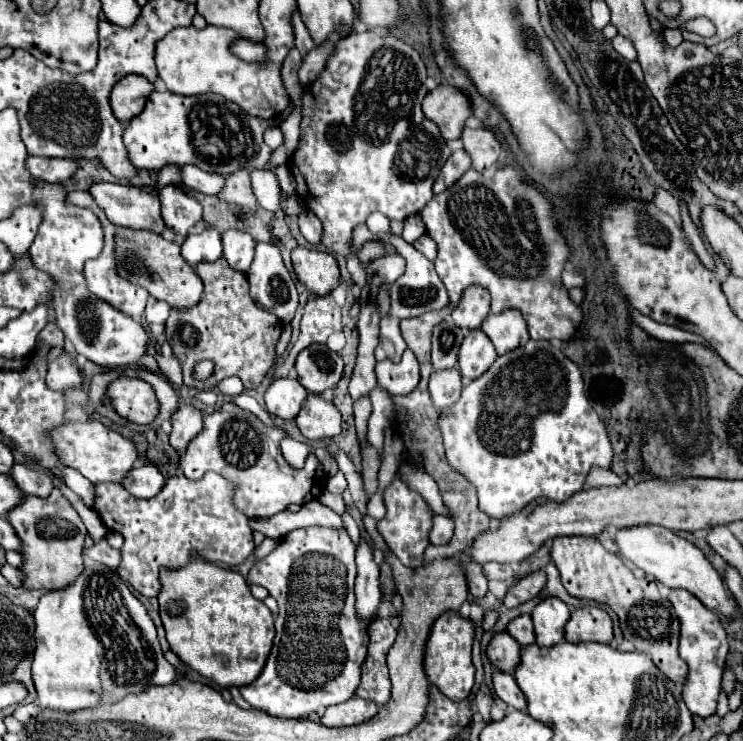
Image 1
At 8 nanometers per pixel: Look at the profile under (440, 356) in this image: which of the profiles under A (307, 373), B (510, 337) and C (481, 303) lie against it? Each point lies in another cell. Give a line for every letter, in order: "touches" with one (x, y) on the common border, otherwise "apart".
A: apart
B: apart
C: touches (456, 325)

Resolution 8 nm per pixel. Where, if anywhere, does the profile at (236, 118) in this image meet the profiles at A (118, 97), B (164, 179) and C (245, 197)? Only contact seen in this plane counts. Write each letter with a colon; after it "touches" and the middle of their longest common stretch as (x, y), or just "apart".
A: touches (141, 110)
B: touches (169, 164)
C: touches (238, 171)

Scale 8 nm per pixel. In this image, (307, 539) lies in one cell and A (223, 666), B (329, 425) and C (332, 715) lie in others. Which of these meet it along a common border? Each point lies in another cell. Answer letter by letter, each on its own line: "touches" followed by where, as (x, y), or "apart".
A: touches (267, 656)
B: apart
C: touches (341, 702)

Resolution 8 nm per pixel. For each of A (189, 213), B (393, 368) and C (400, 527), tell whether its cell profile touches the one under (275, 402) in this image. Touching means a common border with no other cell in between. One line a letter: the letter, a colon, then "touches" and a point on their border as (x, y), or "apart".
A: apart
B: apart
C: apart

